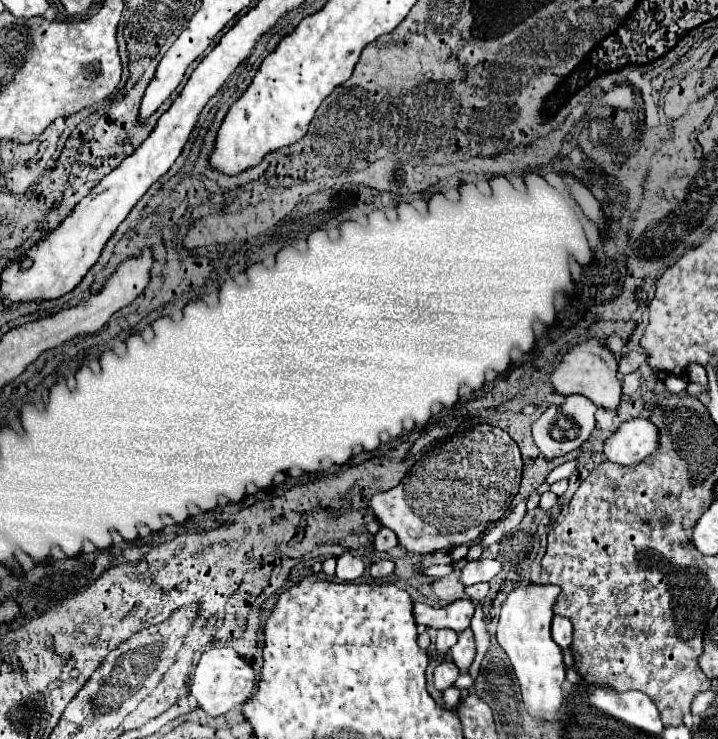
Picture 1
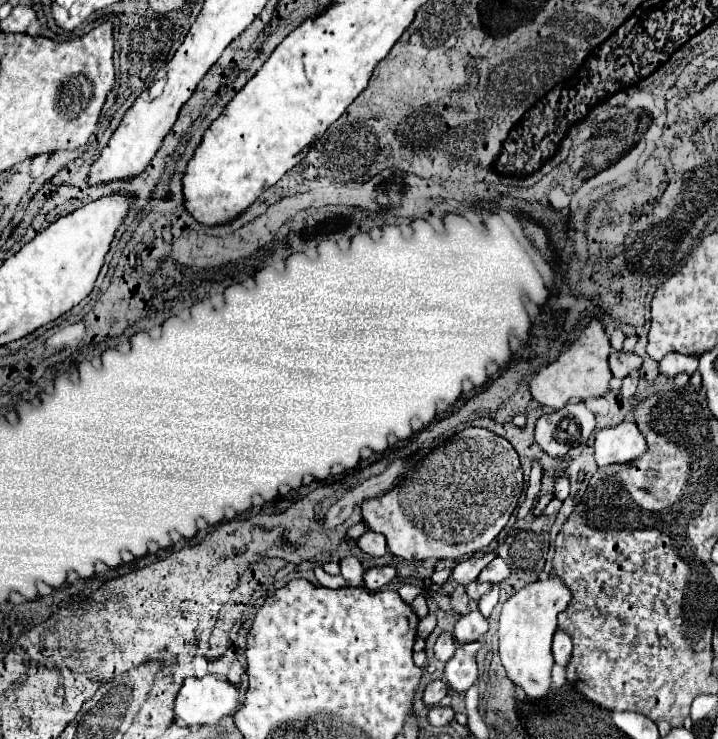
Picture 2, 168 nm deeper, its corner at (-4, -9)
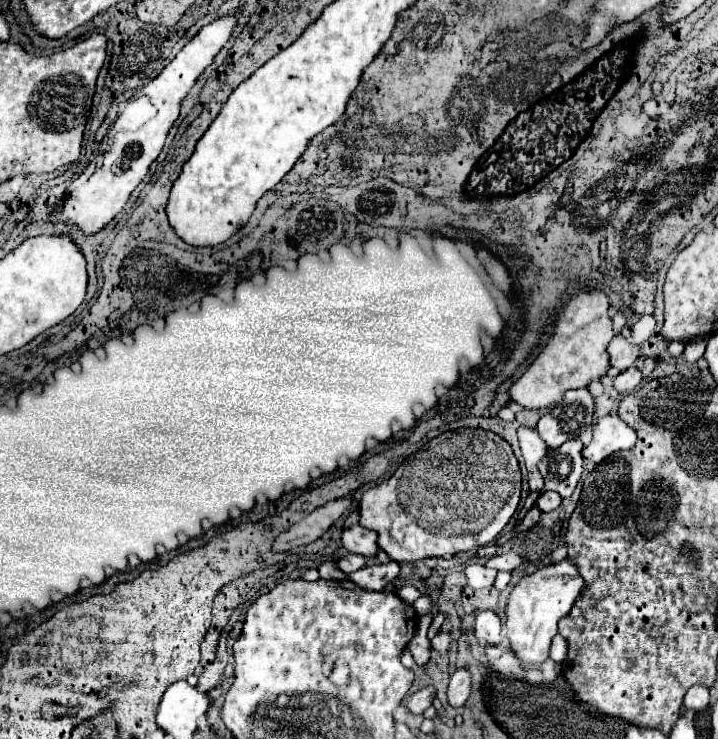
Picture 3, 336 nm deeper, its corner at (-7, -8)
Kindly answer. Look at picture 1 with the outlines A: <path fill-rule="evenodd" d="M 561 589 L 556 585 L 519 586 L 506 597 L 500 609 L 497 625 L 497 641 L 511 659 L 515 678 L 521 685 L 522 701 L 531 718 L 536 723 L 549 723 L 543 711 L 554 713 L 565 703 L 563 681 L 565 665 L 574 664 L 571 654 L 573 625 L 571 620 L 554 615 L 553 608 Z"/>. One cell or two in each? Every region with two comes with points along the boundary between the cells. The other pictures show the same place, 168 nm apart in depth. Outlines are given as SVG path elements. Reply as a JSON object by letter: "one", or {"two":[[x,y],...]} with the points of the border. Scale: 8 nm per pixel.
{"A":{"two":[[554,615],[551,620],[550,633],[552,640],[563,652],[563,661],[566,664]]}}

